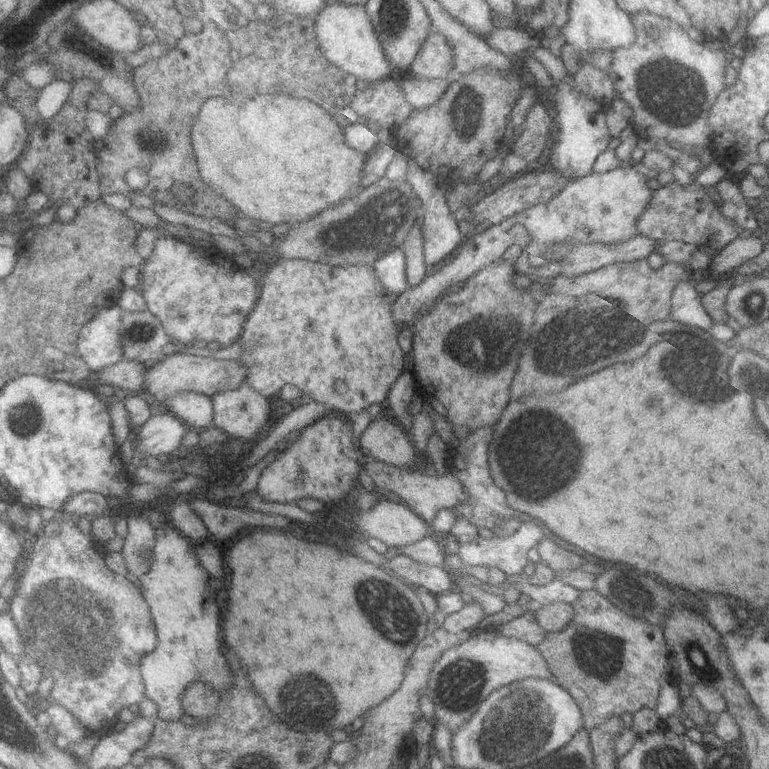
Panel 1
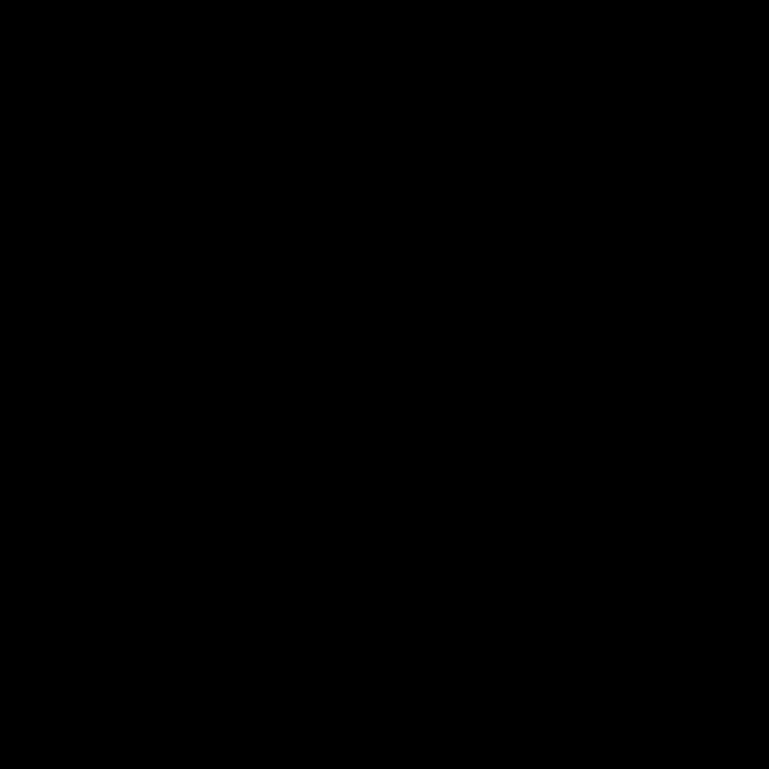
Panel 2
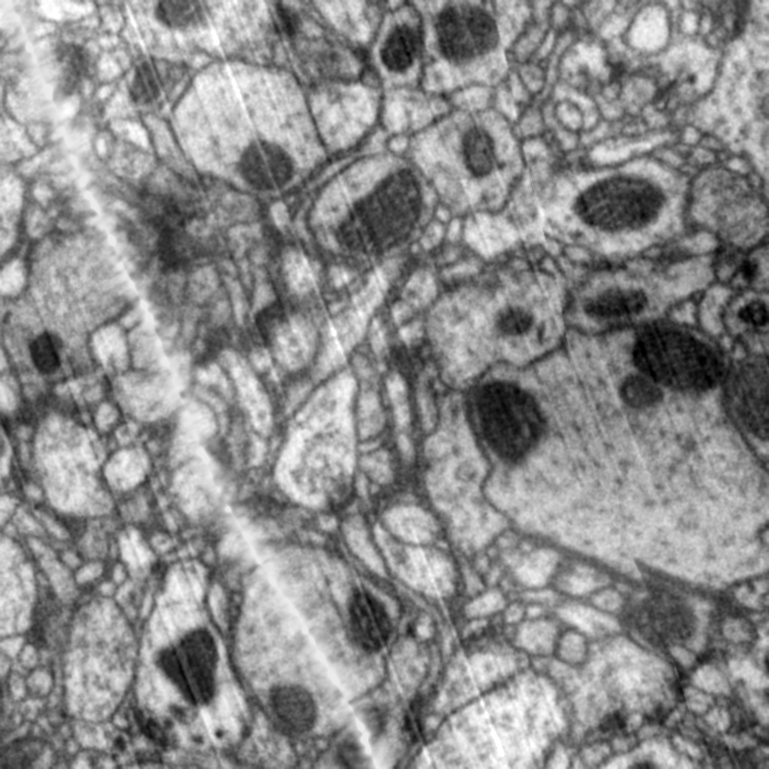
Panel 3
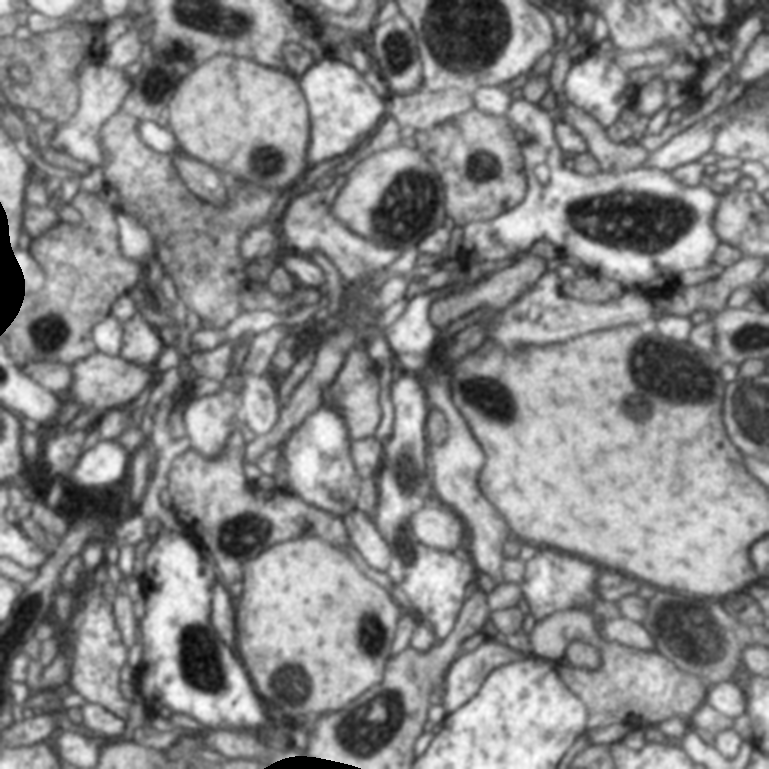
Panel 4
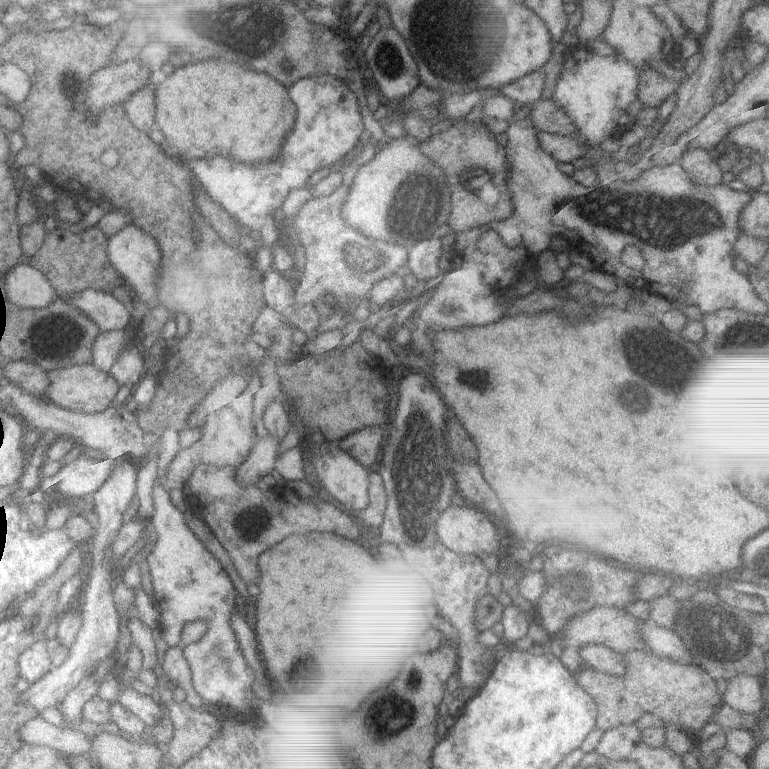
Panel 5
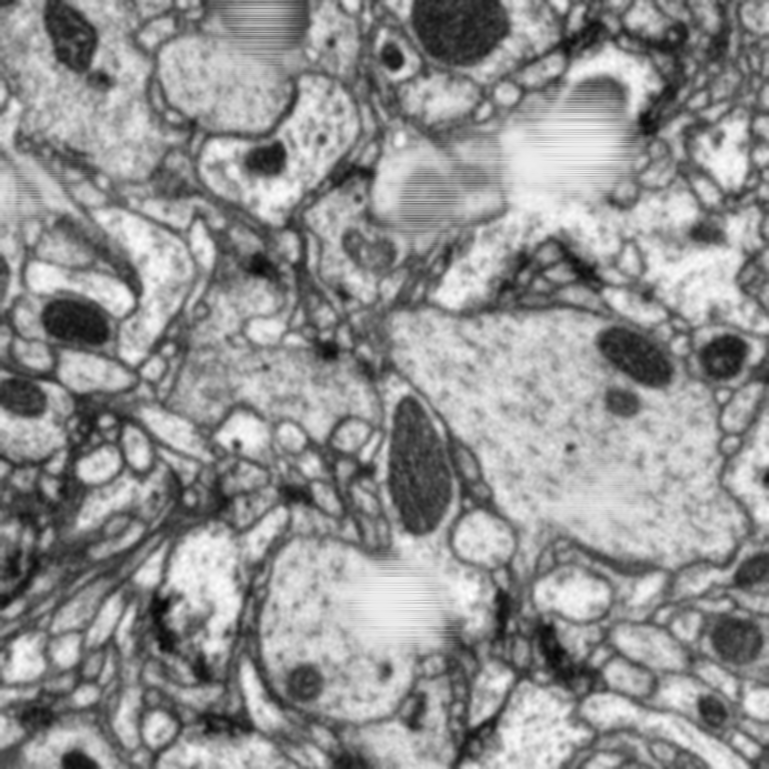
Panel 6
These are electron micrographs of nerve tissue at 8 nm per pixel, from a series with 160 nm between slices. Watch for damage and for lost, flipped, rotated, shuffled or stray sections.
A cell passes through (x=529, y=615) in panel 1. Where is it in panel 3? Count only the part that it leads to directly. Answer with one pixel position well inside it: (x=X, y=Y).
(x=538, y=638)

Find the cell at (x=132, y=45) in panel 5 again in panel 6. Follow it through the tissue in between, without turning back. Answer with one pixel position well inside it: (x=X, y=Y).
(x=158, y=1)

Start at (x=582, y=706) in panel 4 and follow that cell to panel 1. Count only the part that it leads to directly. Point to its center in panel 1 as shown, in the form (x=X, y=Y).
(x=527, y=719)

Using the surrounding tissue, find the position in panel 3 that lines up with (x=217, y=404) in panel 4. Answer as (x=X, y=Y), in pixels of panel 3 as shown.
(x=215, y=406)

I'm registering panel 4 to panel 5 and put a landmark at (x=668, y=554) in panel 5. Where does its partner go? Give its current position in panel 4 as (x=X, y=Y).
(x=659, y=559)

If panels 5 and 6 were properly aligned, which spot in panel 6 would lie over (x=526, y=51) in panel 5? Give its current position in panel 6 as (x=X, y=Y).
(x=530, y=39)

